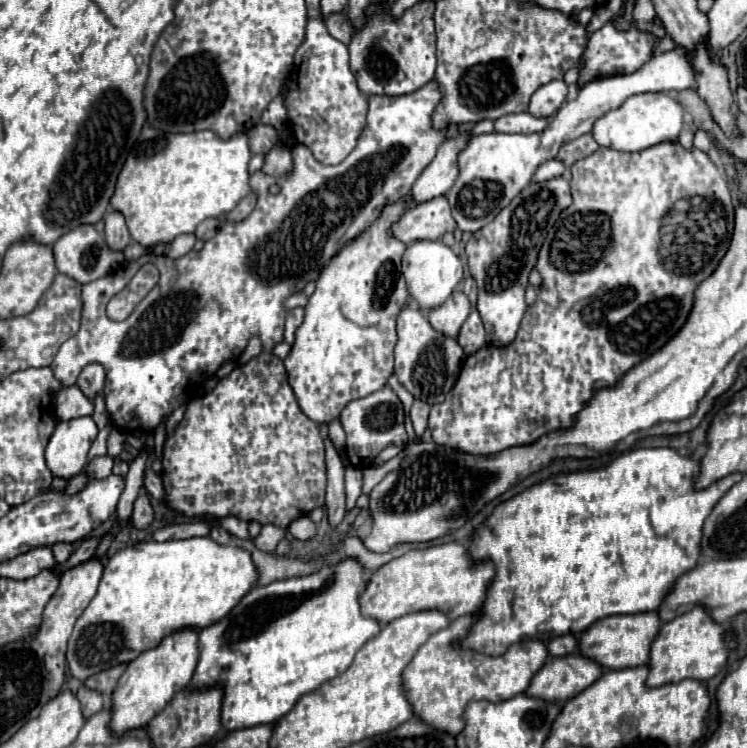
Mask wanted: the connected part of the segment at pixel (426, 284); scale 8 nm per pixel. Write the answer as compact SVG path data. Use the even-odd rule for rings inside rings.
M419 240L405 248L403 254L403 276L407 280L407 288L411 298L425 310L425 308L437 308L449 294L457 288L457 284L463 278L463 264L457 258L457 254L443 244L441 240Z

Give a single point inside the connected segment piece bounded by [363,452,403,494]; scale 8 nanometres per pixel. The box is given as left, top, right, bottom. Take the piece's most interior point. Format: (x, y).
(371, 476)

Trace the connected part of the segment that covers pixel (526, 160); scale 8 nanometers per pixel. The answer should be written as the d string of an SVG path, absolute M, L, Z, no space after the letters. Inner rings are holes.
M675 48L671 52L665 52L665 54L659 54L659 56L653 56L647 64L643 64L637 72L633 74L617 74L617 76L607 76L607 78L597 78L589 84L585 84L579 92L579 96L571 102L565 102L559 112L555 116L549 118L549 124L545 130L541 132L535 132L535 134L499 134L499 132L491 132L491 134L479 134L479 136L473 136L467 146L459 152L459 178L457 182L451 186L451 190L445 194L445 198L449 200L449 206L451 206L451 216L455 218L457 226L461 232L477 232L481 230L485 224L489 224L529 182L531 182L531 176L533 172L547 160L555 158L557 152L561 150L563 144L567 142L573 142L577 140L579 136L587 134L591 128L593 128L593 122L609 112L609 110L615 110L617 106L621 106L625 102L625 98L633 96L633 94L641 94L641 92L681 92L681 90L687 90L691 88L695 82L695 72L689 64L689 60L685 58L685 50L681 48Z

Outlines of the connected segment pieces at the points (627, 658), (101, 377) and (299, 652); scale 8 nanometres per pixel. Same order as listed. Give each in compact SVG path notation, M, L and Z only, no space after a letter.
M643 612L643 614L621 614L621 616L609 616L603 620L597 620L589 630L585 630L579 638L581 654L593 658L603 668L619 670L619 668L635 668L649 664L649 650L653 640L659 634L661 628L659 612Z
M89 364L85 366L85 370L79 374L79 380L77 380L77 386L81 388L81 392L93 400L105 386L105 372L103 372L103 366L101 364Z
M343 558L339 560L337 564L327 564L327 566L321 566L319 570L315 570L313 574L307 574L307 576L297 576L297 578L287 578L287 580L275 580L267 586L259 586L255 584L243 598L241 602L219 622L203 628L199 632L199 664L195 668L195 676L193 676L193 682L191 686L209 686L209 682L221 682L225 686L225 706L221 708L221 722L223 722L223 728L227 732L233 732L233 730L243 730L243 728L251 728L251 726L259 726L259 724L269 724L269 722L277 722L279 718L283 718L297 702L299 698L303 698L305 694L313 694L319 690L319 686L339 674L343 674L351 662L353 662L353 656L355 652L371 638L375 638L379 632L381 632L381 622L375 620L375 618L367 618L361 614L361 596L367 588L369 580L365 578L365 566L355 560L355 558Z

